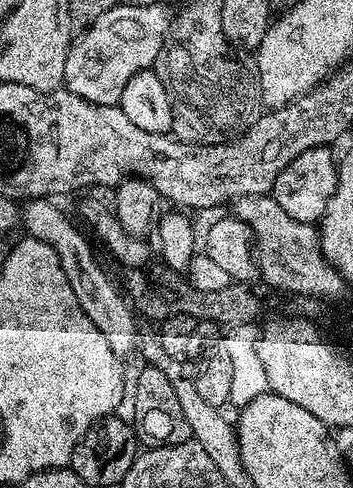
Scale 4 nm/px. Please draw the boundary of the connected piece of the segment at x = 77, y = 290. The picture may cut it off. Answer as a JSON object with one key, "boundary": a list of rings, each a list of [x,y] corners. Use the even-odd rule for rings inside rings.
{"boundary":[[[49,197],[32,198],[21,207],[20,222],[24,230],[26,226],[25,233],[48,244],[58,253],[58,263],[64,272],[66,282],[71,285],[75,298],[79,301],[80,308],[87,314],[92,324],[104,334],[112,352],[119,356],[126,356],[133,350],[135,353],[140,342],[138,326],[134,323],[135,311],[119,287],[117,286],[117,290],[113,280],[102,271],[98,258],[85,236],[73,226],[71,220],[66,218],[65,212],[54,202],[57,201]]]}

